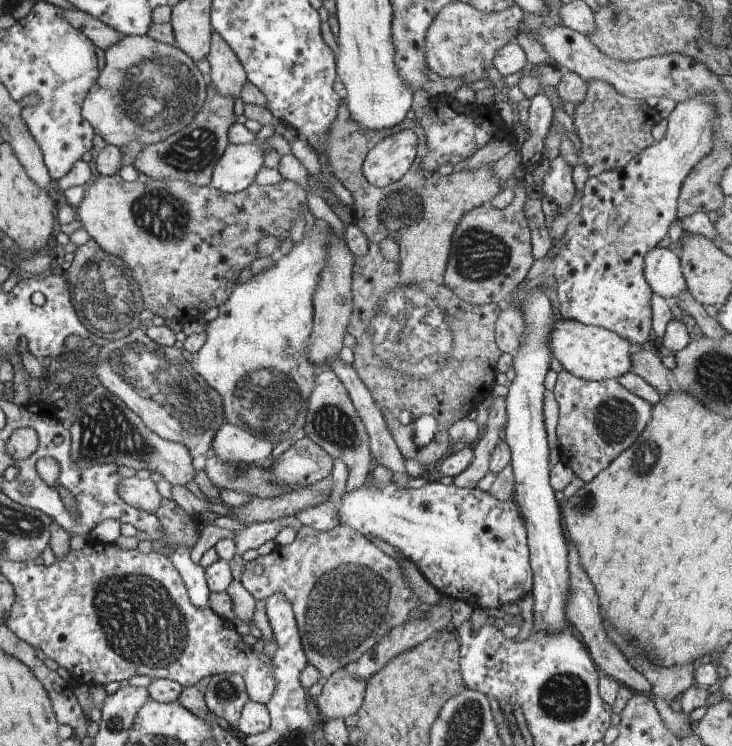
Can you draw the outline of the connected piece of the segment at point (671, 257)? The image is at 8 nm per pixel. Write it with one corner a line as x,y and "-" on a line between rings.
659,247
650,250
645,258
645,279
653,294
676,303
676,298
687,288
678,250

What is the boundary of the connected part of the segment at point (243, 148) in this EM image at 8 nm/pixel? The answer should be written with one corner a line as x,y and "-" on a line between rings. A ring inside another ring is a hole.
273,125
263,126
255,135
256,138
251,143
237,145
229,144
220,161
217,162
216,168
213,170
211,184
218,190
226,193
237,193
248,188
255,181
258,170
263,165
265,152
263,151
263,143
275,133

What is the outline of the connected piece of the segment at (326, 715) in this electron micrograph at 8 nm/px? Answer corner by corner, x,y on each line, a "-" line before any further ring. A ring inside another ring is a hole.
352,665
342,667
323,682
322,692
315,701
324,721
346,718
361,708
367,681
359,679
354,670

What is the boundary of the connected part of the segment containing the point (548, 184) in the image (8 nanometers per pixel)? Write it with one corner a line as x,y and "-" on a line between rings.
558,155
550,163
550,168
545,174
542,186
544,195
548,195
559,206
566,206
574,202
576,190
572,179
573,168

